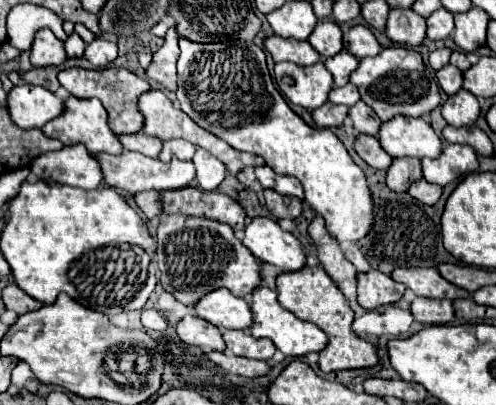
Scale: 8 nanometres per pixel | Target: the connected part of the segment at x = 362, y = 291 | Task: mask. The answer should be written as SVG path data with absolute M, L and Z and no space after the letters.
M377 270L357 274L357 300L365 310L379 308L401 300L405 286Z

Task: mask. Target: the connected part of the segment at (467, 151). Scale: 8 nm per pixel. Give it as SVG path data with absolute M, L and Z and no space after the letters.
M449 144L439 158L435 160L421 160L423 164L423 178L431 184L447 186L449 182L471 174L479 168L477 154L465 144Z

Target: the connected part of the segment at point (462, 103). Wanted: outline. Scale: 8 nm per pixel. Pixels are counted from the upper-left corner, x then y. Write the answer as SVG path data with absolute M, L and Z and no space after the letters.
M459 90L457 94L449 96L449 100L441 106L441 112L453 126L471 126L479 118L479 102L471 92Z

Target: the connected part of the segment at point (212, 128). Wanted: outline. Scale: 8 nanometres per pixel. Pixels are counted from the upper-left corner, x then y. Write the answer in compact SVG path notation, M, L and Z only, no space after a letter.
M179 38L181 56L177 60L177 100L181 104L181 110L197 122L201 128L209 130L217 138L225 140L237 150L243 152L255 152L263 156L265 164L271 166L277 174L289 174L295 176L303 184L305 202L323 216L325 226L333 238L339 242L343 240L357 240L363 238L369 232L369 226L373 224L373 202L367 188L367 180L363 170L353 162L345 146L339 142L339 138L329 128L311 128L303 122L283 100L283 96L277 92L271 74L267 70L265 52L255 46L253 42L243 40L225 40L225 42L191 42L187 38Z

